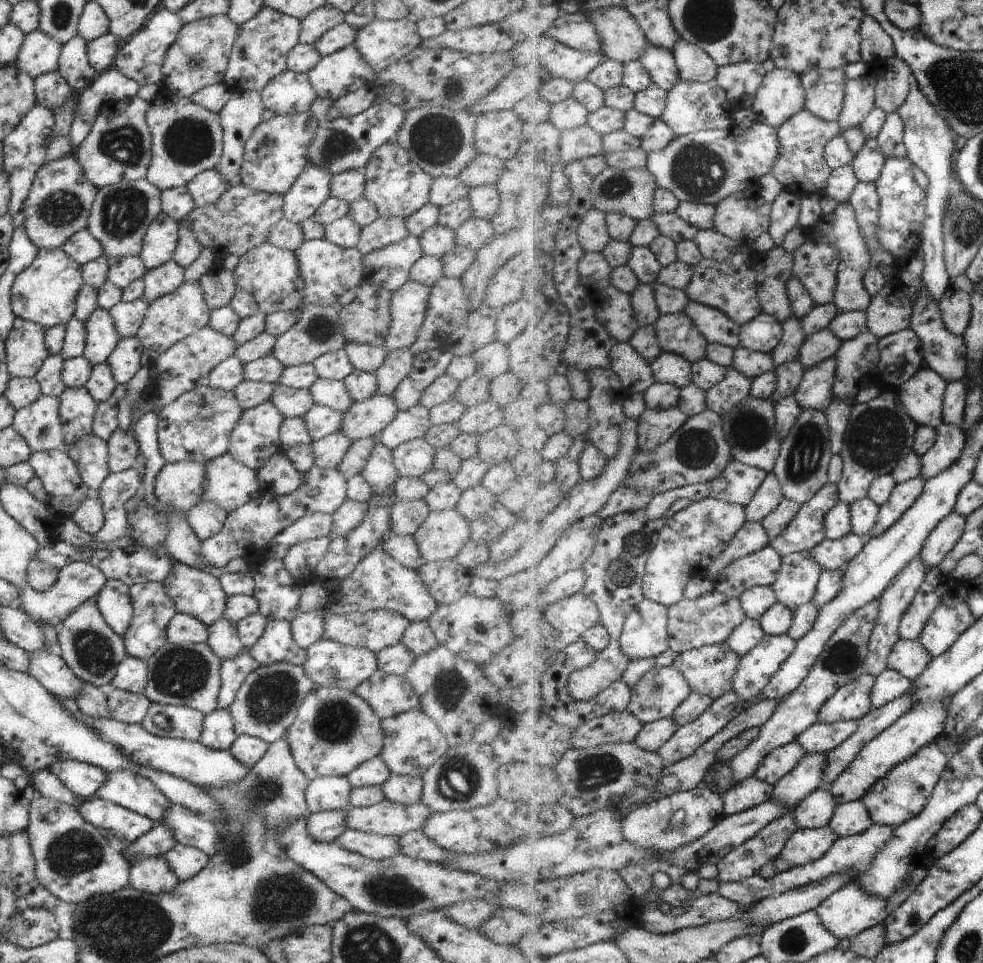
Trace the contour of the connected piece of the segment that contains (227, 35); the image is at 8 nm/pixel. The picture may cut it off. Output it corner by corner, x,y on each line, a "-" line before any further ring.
217,15
198,19
191,24
184,24
178,32
176,41
170,46
164,65
162,66
162,84
173,98
190,97
205,87
223,83
223,77
227,70
227,65
231,56
232,48
238,39
238,26
230,21
227,15

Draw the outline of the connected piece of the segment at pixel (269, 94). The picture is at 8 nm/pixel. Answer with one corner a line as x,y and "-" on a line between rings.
287,69
276,76
260,92
263,106
276,115
293,116
310,111
317,95
306,73
294,73

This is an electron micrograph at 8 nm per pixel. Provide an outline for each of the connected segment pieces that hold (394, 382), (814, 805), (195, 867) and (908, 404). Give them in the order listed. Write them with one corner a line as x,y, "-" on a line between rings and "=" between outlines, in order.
409,349
388,351
384,363
375,373
378,382
378,395
392,395
398,384
408,376
413,366
413,355
=
821,787
808,796
796,810
795,818
801,829
827,828
837,814
839,803
830,788
=
179,843
164,858
180,881
189,880
209,864
209,859
200,850
=
929,366
904,382
899,393
906,412
919,426
938,429
945,424
945,395
949,382

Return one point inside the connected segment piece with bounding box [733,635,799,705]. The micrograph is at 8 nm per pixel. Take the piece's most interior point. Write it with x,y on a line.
758,669

